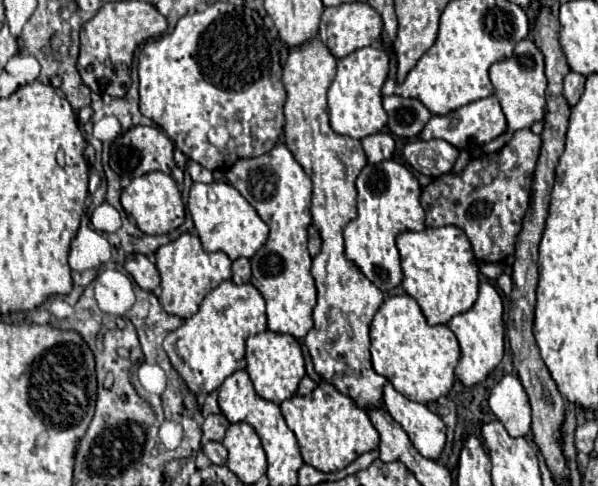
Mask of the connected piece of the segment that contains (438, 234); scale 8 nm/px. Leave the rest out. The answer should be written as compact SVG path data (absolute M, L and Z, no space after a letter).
M458 226L426 228L422 232L402 232L396 238L402 260L404 290L418 300L428 324L446 324L456 314L468 312L478 294L480 268L472 254L468 236Z

